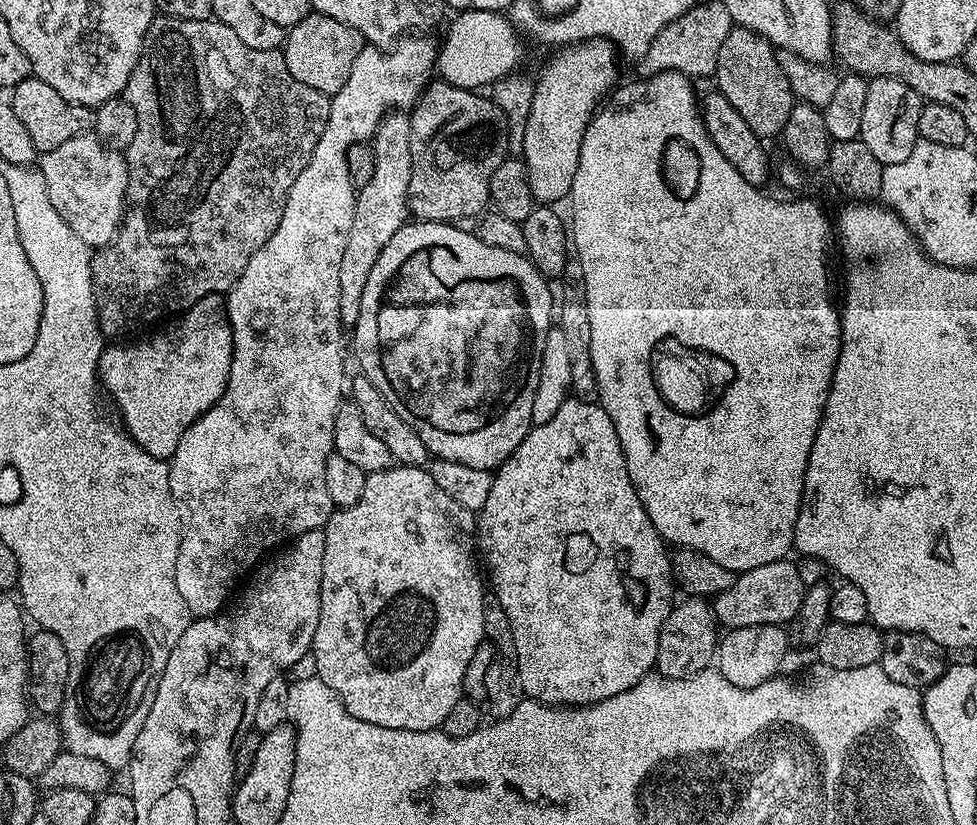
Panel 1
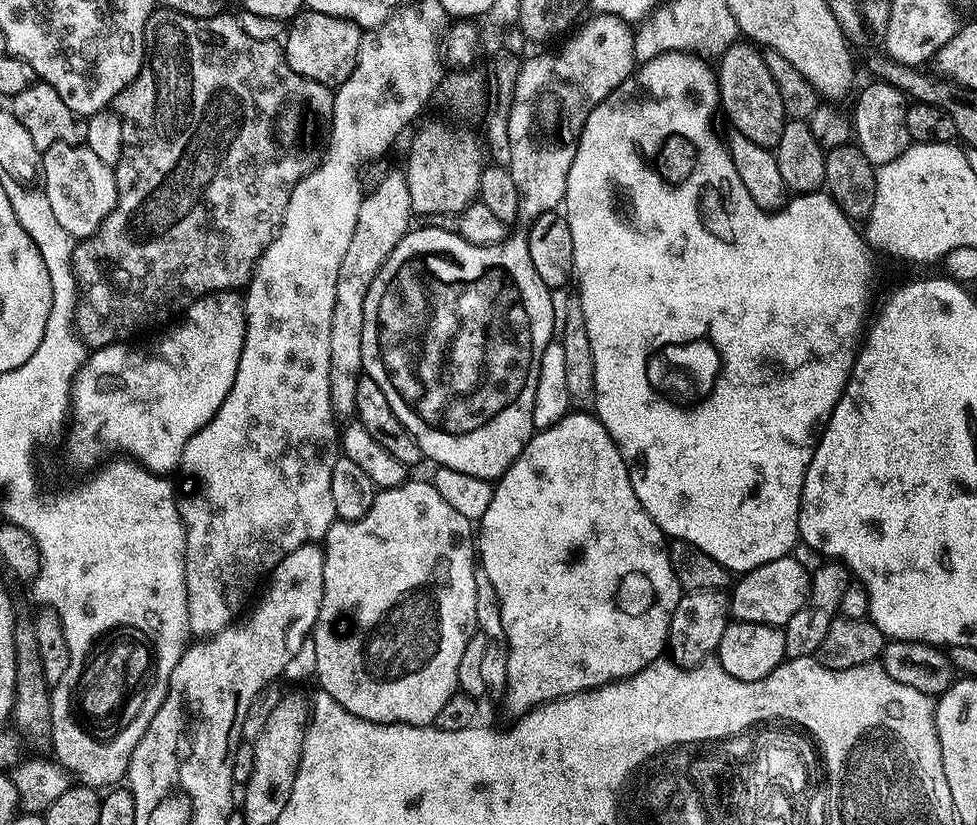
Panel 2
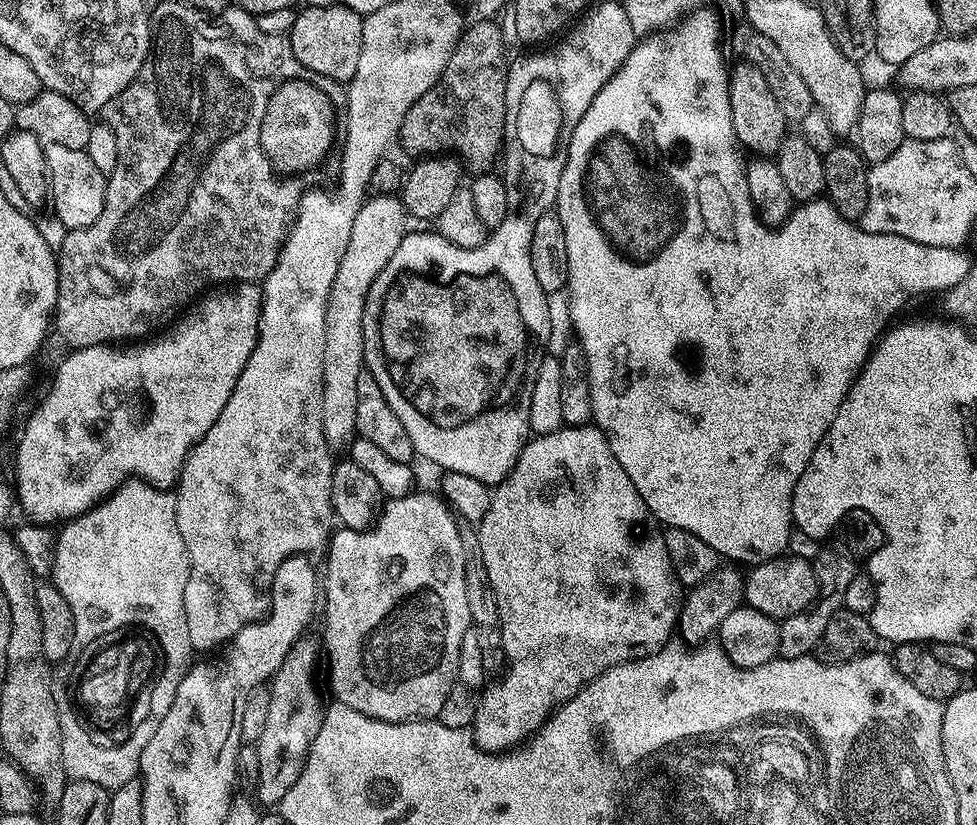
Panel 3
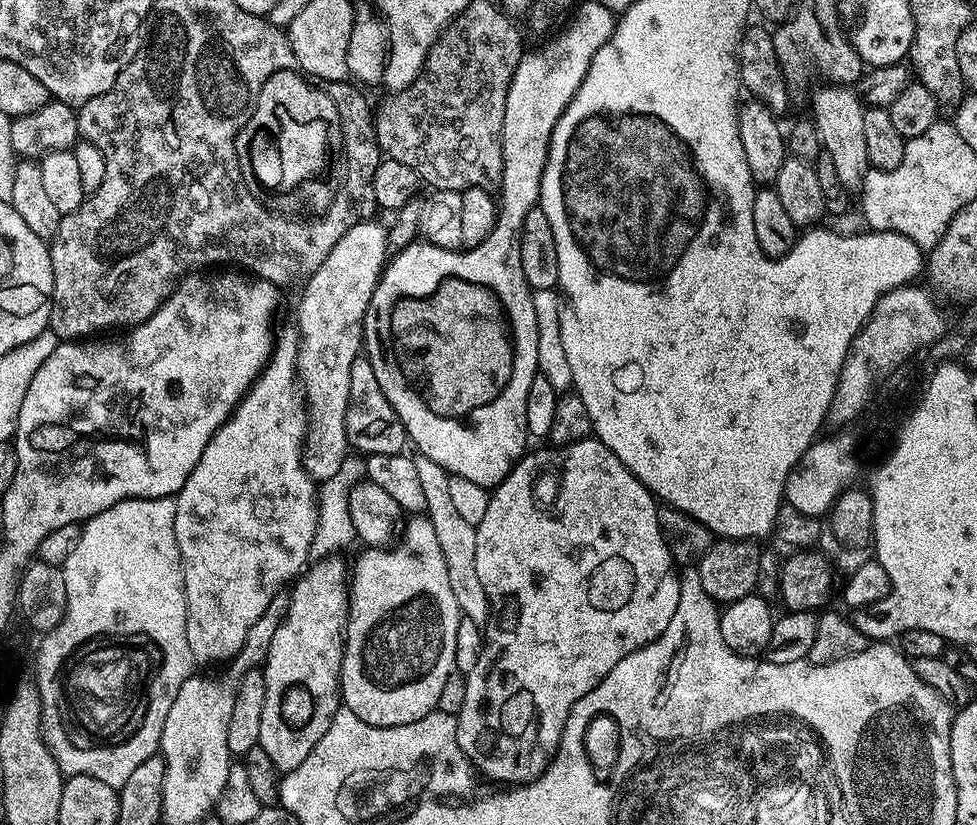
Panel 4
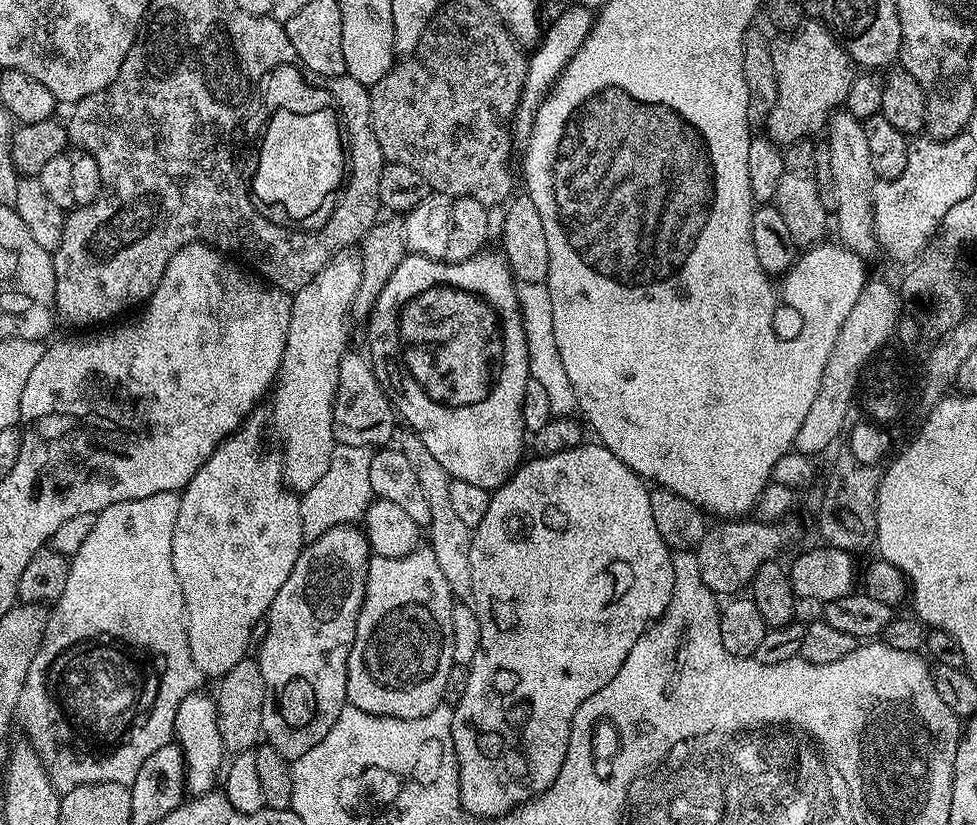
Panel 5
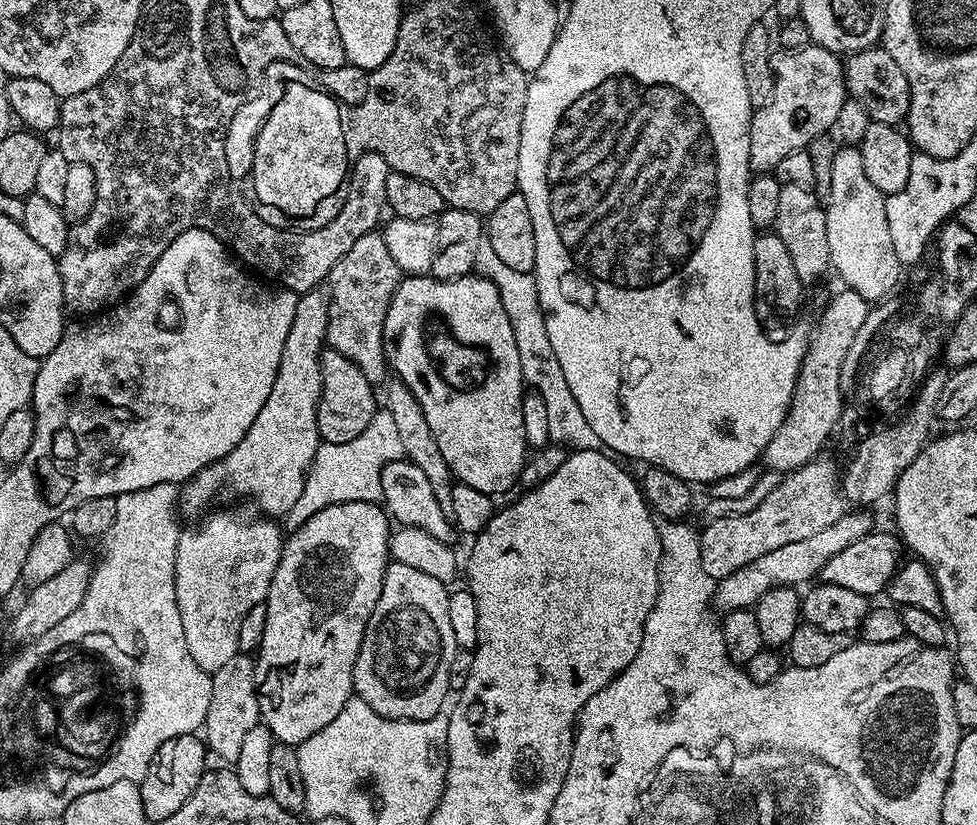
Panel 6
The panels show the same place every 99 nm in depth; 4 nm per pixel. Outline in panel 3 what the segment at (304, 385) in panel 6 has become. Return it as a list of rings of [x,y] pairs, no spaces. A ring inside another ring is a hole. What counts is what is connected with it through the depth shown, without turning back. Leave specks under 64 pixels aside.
[[[373,195],[365,199],[364,205],[358,210],[354,218],[354,230],[350,230],[350,242],[346,242],[346,254],[342,254],[342,262],[338,266],[338,272],[334,274],[334,280],[328,294],[328,305],[324,318],[326,330],[326,346],[324,347],[324,389],[322,390],[322,426],[329,449],[333,453],[351,449],[353,440],[357,439],[356,415],[358,414],[358,374],[364,368],[364,311],[366,310],[366,298],[378,278],[378,274],[394,258],[394,250],[402,242],[406,234],[404,220],[403,199],[395,195]]]

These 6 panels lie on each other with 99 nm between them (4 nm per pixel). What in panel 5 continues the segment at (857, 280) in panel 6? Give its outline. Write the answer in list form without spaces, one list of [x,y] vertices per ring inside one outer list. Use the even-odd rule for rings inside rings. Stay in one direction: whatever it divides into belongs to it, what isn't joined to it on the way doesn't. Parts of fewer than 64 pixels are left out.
[[[837,110],[832,113],[826,125],[826,142],[830,146],[830,167],[834,174],[834,194],[836,195],[836,211],[834,213],[834,228],[840,231],[839,243],[856,252],[861,258],[868,258],[872,251],[877,251],[876,226],[872,217],[872,190],[878,183],[874,174],[874,166],[870,166],[870,149],[866,142],[866,130],[863,123],[854,118],[847,110]]]

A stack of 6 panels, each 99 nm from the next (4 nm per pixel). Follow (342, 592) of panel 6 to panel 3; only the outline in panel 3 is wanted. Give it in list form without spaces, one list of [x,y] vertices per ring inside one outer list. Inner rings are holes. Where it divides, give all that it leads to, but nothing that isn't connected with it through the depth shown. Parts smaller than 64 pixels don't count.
[[[297,642],[288,651],[282,666],[270,681],[270,710],[266,714],[266,727],[254,741],[260,775],[254,792],[257,796],[255,799],[261,805],[276,806],[282,798],[286,798],[286,790],[290,790],[290,786],[298,782],[298,774],[302,774],[308,747],[314,738],[318,738],[326,704],[320,701],[320,692],[312,681],[312,667],[315,664],[315,650],[307,648],[303,642]]]

